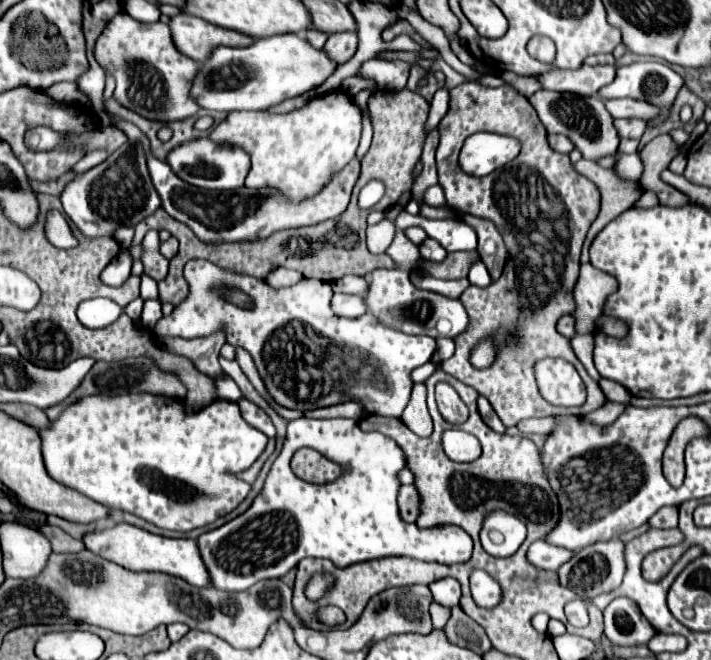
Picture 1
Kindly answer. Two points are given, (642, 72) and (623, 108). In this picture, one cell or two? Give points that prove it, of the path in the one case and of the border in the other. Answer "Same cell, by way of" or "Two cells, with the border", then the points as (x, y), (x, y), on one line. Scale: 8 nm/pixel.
Two cells, with the border (602, 100), (633, 98), (634, 100), (648, 101), (648, 104), (656, 106), (658, 113), (656, 117), (653, 117), (651, 120), (647, 121)

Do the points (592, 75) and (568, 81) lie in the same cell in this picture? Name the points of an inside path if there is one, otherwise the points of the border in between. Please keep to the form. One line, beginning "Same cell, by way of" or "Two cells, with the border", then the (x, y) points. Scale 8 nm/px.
Same cell, by way of (580, 76)

